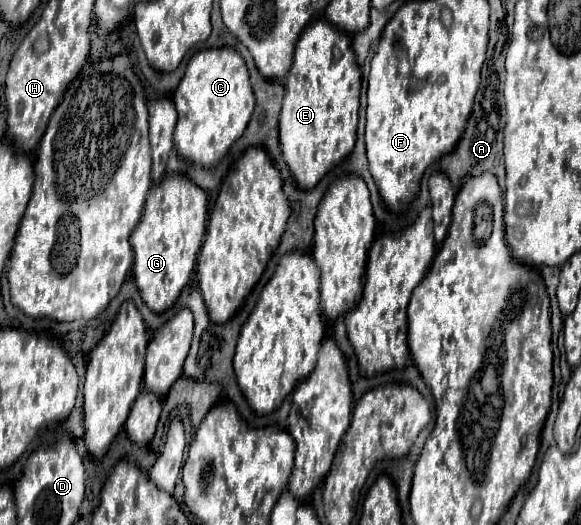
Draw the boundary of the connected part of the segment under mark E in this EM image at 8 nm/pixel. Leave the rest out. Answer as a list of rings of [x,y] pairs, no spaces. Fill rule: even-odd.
[[[319,19],[305,27],[297,47],[293,67],[287,75],[285,83],[285,99],[279,117],[279,143],[283,151],[283,159],[295,177],[299,189],[313,189],[319,179],[337,163],[349,157],[357,141],[357,113],[359,113],[359,89],[361,89],[361,71],[355,61],[355,53],[351,49],[351,39],[343,35],[337,27],[331,27],[325,19]],[[333,47],[343,51],[339,61],[333,61]]]

